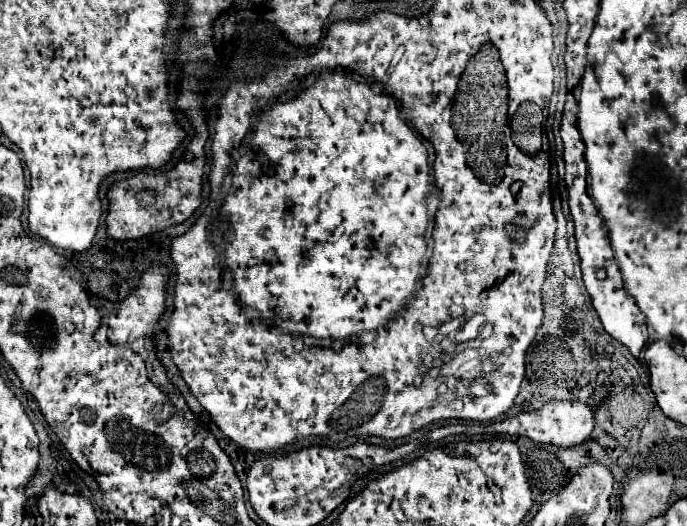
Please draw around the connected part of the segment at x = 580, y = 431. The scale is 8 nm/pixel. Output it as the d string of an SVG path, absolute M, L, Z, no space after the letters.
M567 398L567 400L553 400L543 404L539 410L531 410L531 412L521 412L513 418L507 418L503 422L493 422L493 424L481 424L481 432L487 434L517 434L517 436L529 436L535 442L547 442L547 444L555 444L555 446L575 446L581 444L589 438L591 430L593 430L593 410L589 404L575 400L575 398Z

